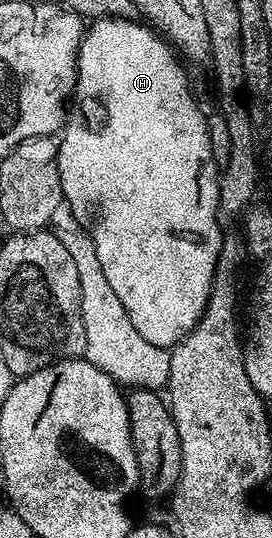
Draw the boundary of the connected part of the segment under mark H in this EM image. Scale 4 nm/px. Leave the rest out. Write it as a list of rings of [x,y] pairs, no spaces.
[[[103,16],[100,20],[91,21],[80,43],[80,56],[76,60],[76,91],[64,122],[62,135],[58,140],[60,149],[57,160],[63,203],[68,204],[70,210],[74,210],[74,218],[78,218],[81,229],[87,232],[88,237],[94,242],[98,250],[98,262],[102,266],[102,274],[106,274],[106,282],[110,282],[110,290],[118,294],[118,299],[125,307],[130,316],[130,323],[138,330],[138,334],[142,334],[142,338],[146,338],[146,342],[150,342],[155,348],[169,350],[175,348],[176,343],[186,334],[190,334],[190,330],[194,330],[201,314],[204,313],[212,289],[212,280],[216,277],[216,263],[220,257],[222,243],[221,221],[218,219],[220,177],[218,165],[214,162],[214,154],[210,150],[208,116],[196,105],[196,100],[192,97],[192,88],[188,85],[188,76],[184,73],[179,59],[181,60],[181,57],[173,51],[169,41],[153,31],[147,23],[118,20],[115,16]]]

